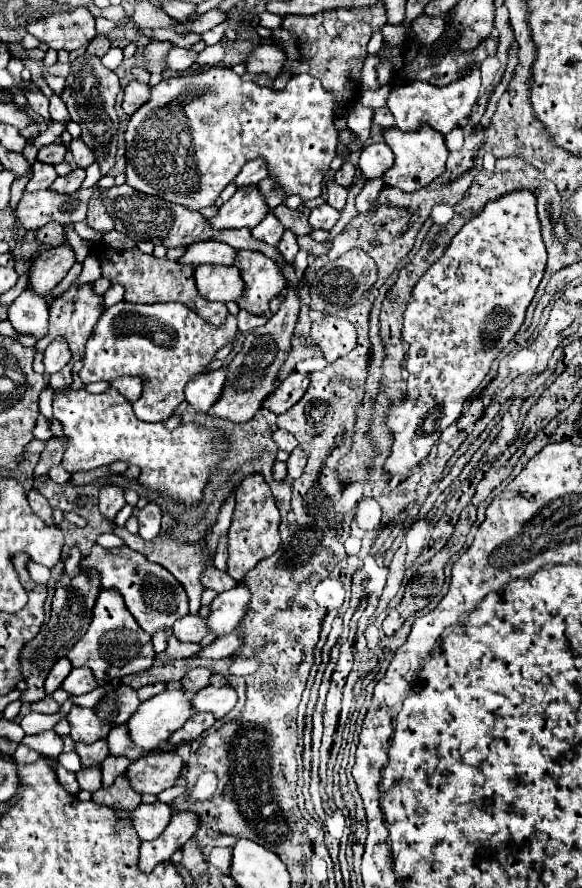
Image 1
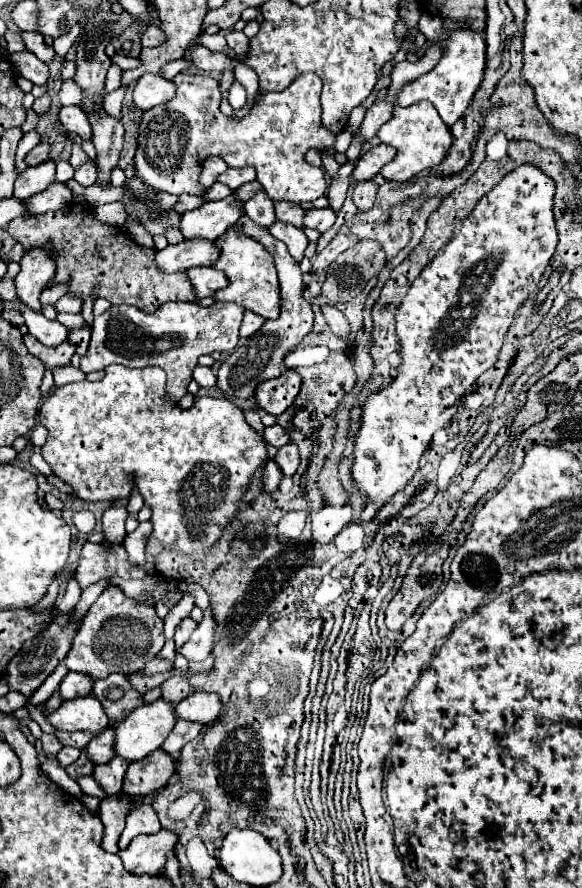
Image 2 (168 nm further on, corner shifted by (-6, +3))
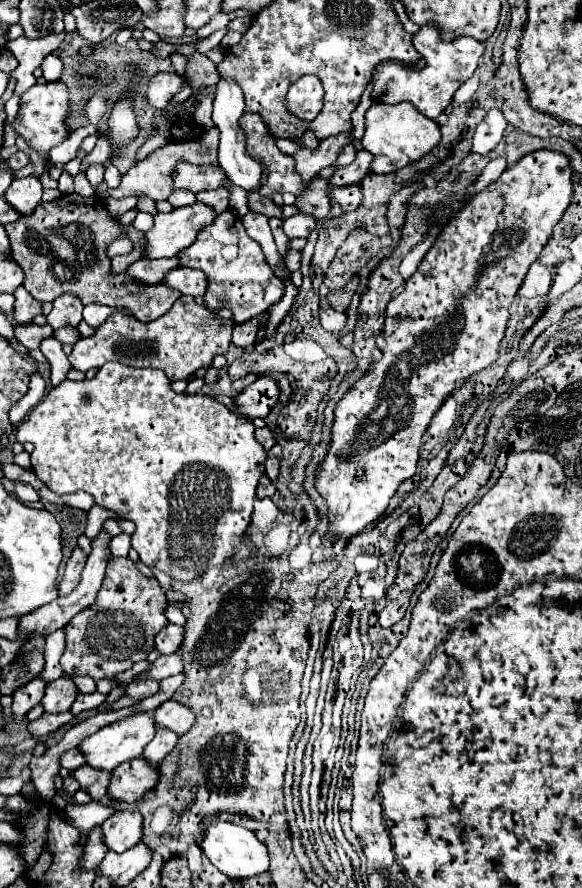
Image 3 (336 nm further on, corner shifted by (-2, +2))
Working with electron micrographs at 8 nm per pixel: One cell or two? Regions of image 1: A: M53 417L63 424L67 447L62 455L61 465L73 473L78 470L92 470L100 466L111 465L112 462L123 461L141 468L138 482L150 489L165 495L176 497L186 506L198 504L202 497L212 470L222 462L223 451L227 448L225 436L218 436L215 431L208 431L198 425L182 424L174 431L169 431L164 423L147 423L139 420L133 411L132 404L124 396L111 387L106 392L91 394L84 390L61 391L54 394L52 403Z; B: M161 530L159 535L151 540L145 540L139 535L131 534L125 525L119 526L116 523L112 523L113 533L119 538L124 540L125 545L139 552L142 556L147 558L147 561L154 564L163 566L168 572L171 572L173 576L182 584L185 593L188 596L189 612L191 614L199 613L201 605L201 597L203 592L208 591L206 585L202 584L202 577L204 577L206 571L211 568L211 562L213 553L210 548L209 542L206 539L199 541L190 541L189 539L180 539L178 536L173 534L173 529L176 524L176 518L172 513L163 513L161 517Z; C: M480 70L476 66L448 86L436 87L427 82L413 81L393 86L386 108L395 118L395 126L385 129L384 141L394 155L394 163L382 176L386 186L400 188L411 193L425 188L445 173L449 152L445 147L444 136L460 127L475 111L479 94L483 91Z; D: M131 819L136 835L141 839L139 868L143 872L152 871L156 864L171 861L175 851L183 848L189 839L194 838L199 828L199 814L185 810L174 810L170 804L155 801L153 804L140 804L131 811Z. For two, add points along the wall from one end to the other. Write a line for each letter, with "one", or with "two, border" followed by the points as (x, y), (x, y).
A: one
B: one
C: two, border (395, 126), (403, 131), (416, 131), (425, 125), (432, 127), (443, 136)
D: two, border (173, 811), (168, 823), (157, 837), (142, 841)

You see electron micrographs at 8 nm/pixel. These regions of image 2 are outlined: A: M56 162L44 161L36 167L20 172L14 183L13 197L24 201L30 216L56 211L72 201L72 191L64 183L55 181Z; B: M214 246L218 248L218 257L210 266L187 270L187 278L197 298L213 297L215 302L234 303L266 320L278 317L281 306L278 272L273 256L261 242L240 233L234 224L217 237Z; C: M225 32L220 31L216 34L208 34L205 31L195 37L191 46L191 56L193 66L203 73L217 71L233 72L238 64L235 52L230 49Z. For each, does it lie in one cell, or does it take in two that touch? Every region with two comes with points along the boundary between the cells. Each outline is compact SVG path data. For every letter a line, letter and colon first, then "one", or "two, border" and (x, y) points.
A: two, border (55, 181), (43, 191), (29, 196), (24, 201)
B: two, border (209, 266), (219, 269), (225, 276), (225, 285), (219, 288), (213, 296)
C: two, border (192, 45), (202, 44), (214, 52), (221, 51), (235, 58)

